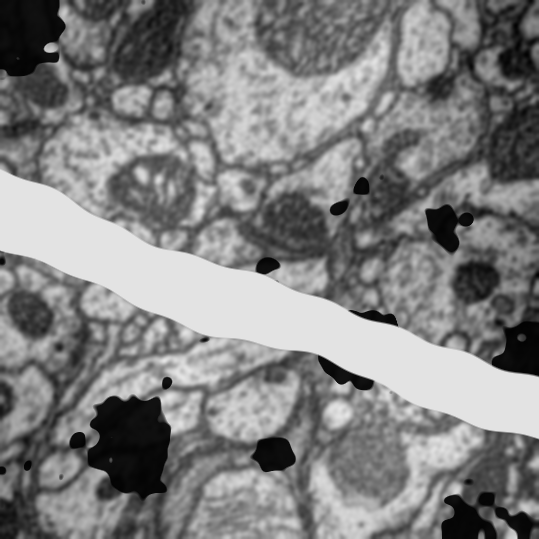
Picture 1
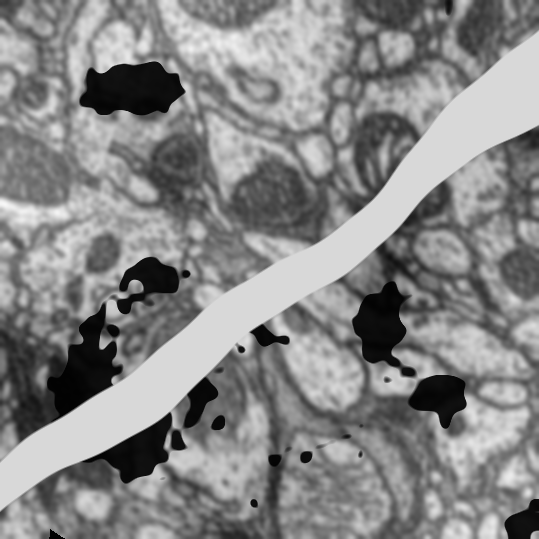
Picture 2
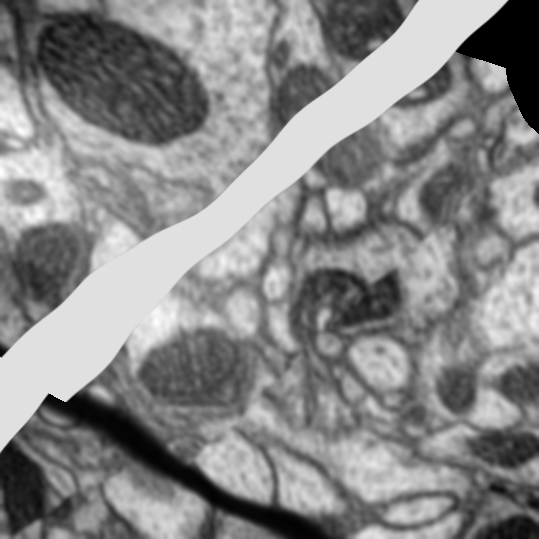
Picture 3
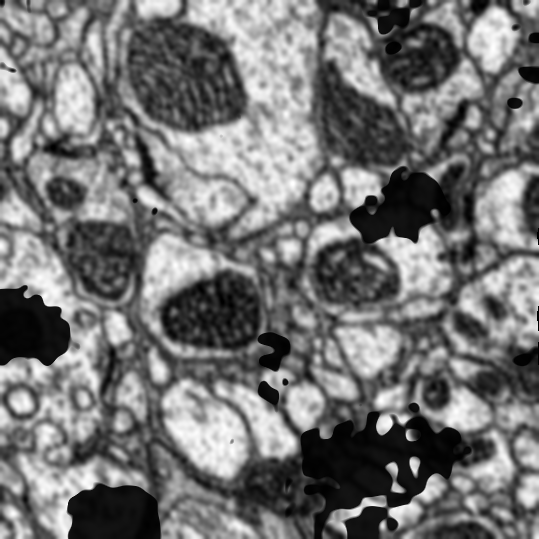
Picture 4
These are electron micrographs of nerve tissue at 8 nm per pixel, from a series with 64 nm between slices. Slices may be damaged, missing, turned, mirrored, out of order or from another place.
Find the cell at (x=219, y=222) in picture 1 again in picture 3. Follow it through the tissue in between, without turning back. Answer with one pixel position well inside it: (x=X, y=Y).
(x=287, y=382)

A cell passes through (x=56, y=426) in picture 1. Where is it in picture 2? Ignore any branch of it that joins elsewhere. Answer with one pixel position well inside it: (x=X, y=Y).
(x=478, y=352)

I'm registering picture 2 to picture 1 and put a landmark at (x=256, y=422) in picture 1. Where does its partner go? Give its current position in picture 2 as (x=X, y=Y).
(x=315, y=383)

